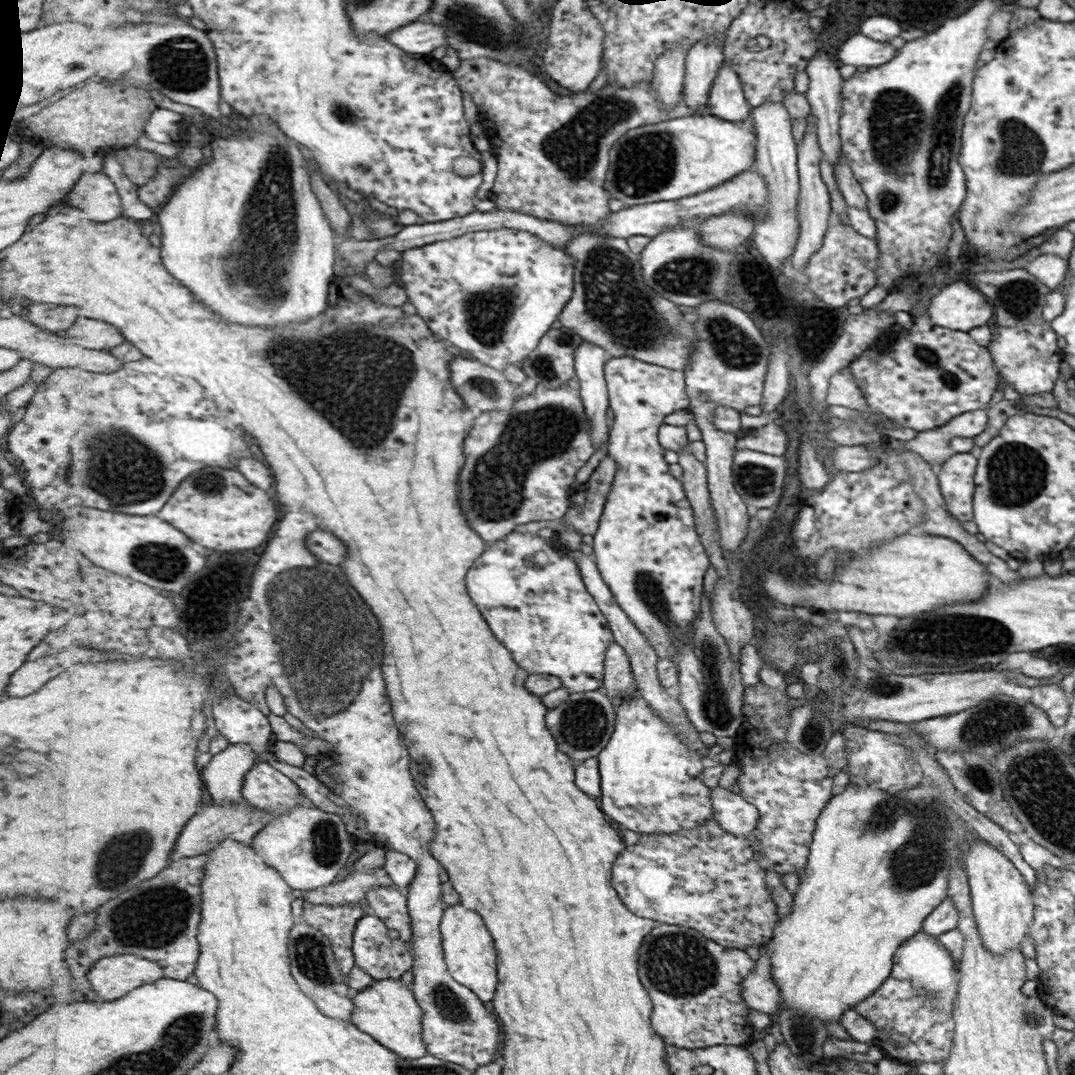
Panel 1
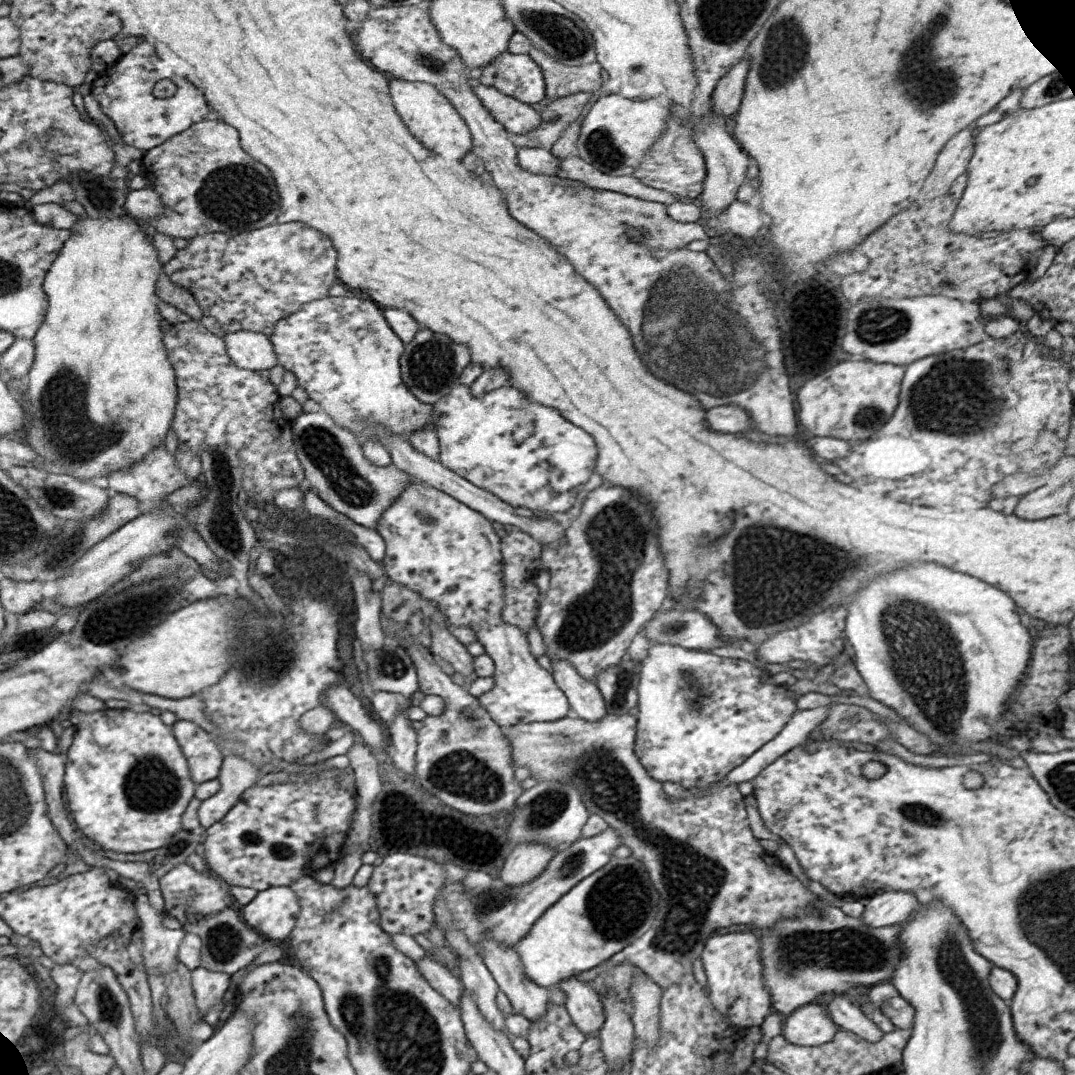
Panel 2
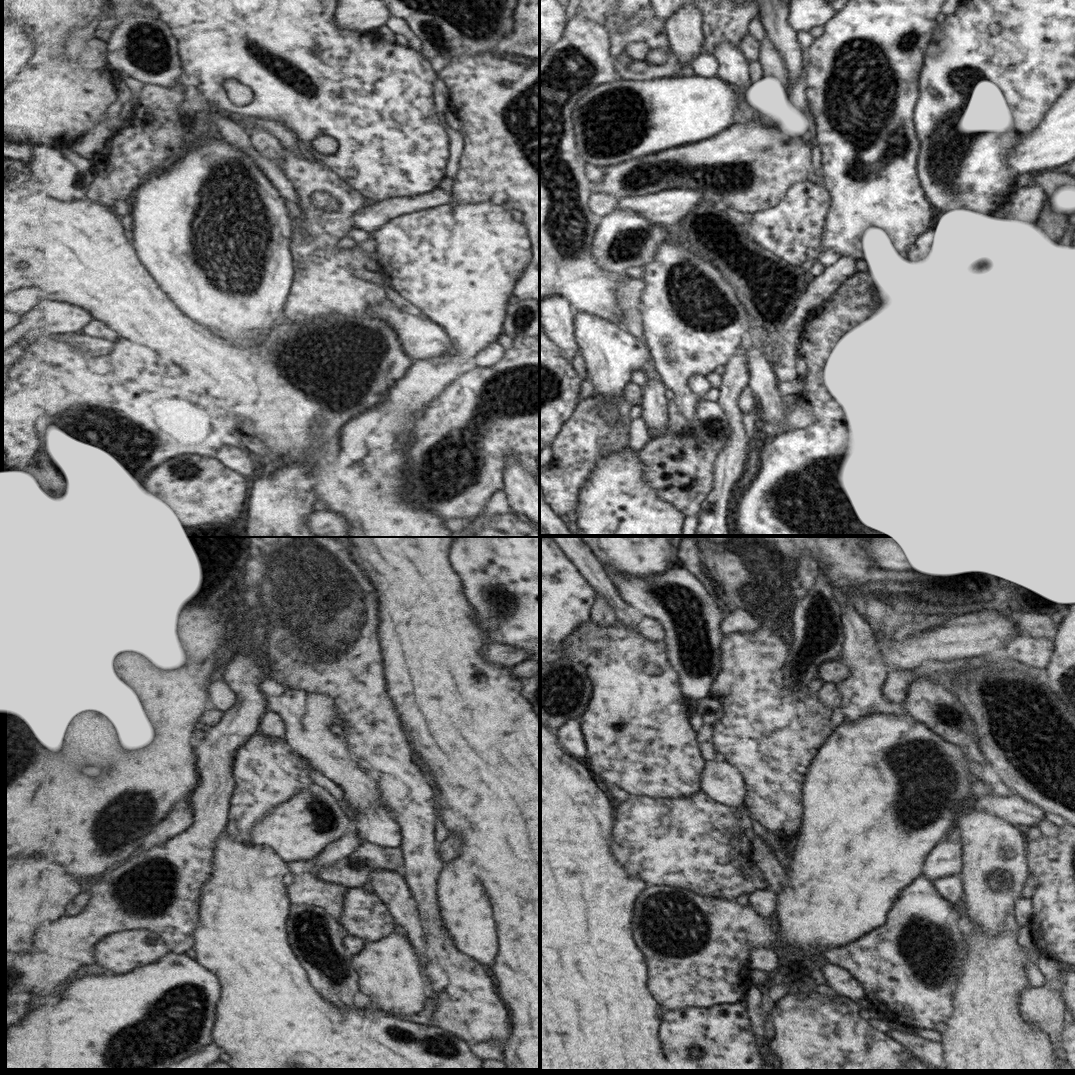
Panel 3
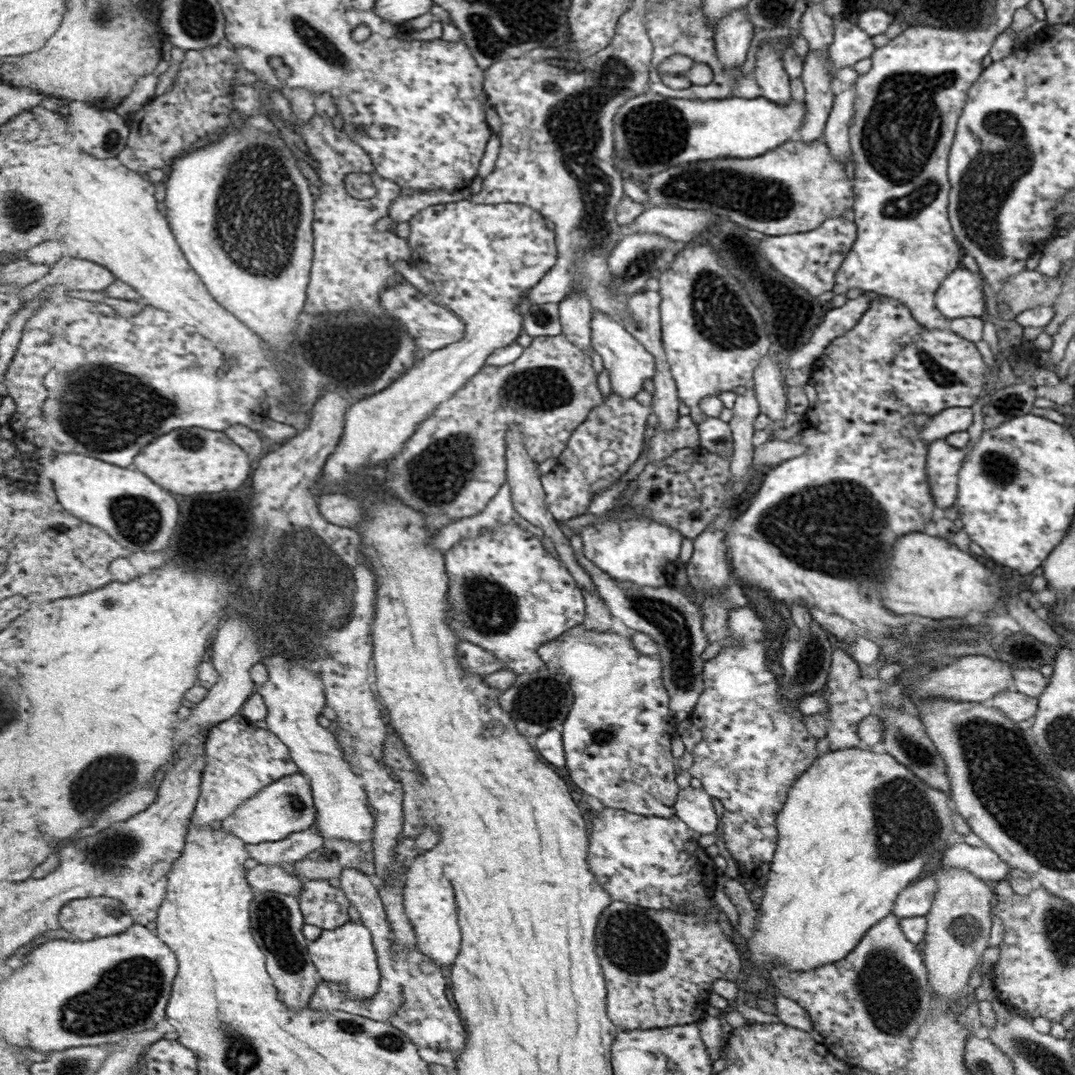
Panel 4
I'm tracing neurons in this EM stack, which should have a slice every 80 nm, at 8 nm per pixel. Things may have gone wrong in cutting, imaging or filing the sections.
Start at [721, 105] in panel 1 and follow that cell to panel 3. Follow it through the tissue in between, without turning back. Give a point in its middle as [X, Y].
[686, 28]

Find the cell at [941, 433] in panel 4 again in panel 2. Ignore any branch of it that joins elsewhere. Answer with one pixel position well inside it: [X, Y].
[236, 774]

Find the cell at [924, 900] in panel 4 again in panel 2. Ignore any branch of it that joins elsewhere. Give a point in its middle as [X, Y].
[16, 360]

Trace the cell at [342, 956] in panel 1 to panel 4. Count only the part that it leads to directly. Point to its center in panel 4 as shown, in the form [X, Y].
[263, 877]

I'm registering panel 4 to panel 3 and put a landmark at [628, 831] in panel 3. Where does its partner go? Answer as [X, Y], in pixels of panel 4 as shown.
[596, 845]

